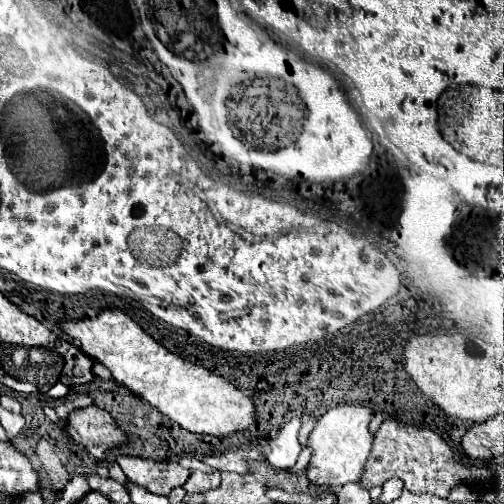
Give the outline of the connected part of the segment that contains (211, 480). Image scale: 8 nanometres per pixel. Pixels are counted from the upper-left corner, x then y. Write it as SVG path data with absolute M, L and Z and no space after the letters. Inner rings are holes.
M192 472L192 476L186 480L186 484L182 486L186 492L206 492L212 490L220 484L220 472Z

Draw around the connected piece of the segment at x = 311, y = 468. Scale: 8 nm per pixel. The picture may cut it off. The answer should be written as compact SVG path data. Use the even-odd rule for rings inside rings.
M344 404L328 410L316 422L314 430L308 436L308 444L312 448L312 458L306 470L308 480L316 484L332 484L342 486L346 482L358 482L360 474L364 474L364 466L372 448L372 434L368 432L368 424L374 412L368 406L360 404Z

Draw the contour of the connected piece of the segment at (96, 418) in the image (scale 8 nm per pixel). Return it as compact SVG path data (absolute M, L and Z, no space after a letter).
M88 406L70 414L66 424L68 436L82 444L92 456L104 460L106 452L128 444L128 436L118 426L114 416L98 406Z

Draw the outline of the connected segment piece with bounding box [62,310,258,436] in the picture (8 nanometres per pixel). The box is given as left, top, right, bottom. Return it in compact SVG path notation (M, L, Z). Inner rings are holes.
M104 310L96 318L64 322L62 330L82 352L104 364L128 390L190 432L230 436L248 430L258 420L258 408L238 386L212 374L204 366L192 364L168 352L120 310Z

